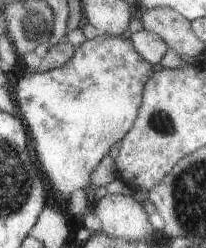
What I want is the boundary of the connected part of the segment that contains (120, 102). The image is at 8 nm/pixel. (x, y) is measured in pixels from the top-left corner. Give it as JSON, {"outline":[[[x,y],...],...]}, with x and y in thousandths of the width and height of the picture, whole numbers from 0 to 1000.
{"outline":[[[471,137],[456,153],[417,157],[388,185],[364,198],[359,226],[340,234],[311,266],[252,278],[223,290],[131,290],[78,339],[78,419],[97,444],[97,468],[117,484],[117,504],[141,540],[146,593],[165,617],[180,665],[209,698],[223,738],[252,754],[272,802],[296,815],[335,815],[350,778],[379,762],[432,770],[447,726],[437,702],[476,677],[476,661],[495,637],[524,625],[544,605],[544,589],[583,577],[592,556],[621,540],[670,468],[670,444],[694,411],[694,355],[709,331],[728,323],[728,306],[748,294],[743,258],[709,250],[675,218],[670,206],[641,185],[631,157],[573,153],[573,145],[524,145]]]}

